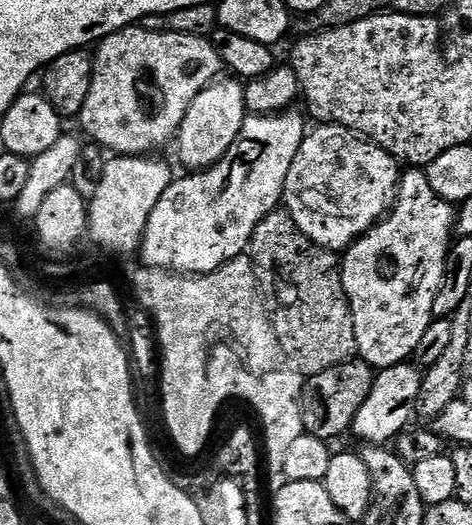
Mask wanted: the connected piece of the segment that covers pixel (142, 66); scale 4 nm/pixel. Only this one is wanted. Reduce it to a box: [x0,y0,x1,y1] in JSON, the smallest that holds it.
[80,24,224,155]

